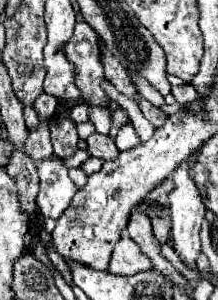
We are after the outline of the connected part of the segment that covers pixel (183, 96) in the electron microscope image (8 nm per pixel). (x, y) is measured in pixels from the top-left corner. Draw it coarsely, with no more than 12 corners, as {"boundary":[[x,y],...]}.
{"boundary":[[193,85],[171,87],[177,103],[193,103],[197,91]]}

